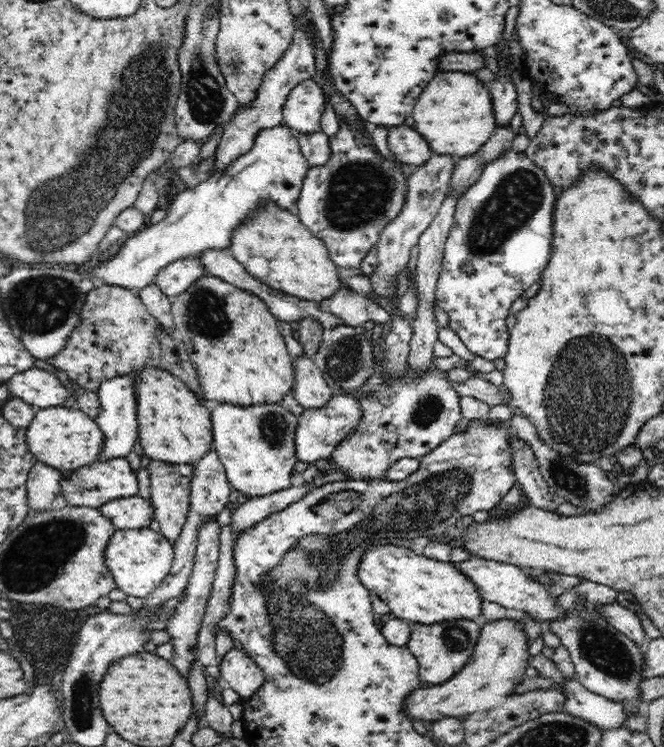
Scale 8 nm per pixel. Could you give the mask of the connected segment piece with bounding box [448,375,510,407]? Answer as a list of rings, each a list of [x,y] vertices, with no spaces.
[[[470,377],[464,382],[454,382],[448,380],[448,383],[454,387],[454,391],[463,396],[472,396],[491,407],[498,406],[498,404],[504,404],[504,402],[510,402],[510,397],[507,396],[506,392],[503,392],[501,386],[496,387],[488,380],[482,377]]]

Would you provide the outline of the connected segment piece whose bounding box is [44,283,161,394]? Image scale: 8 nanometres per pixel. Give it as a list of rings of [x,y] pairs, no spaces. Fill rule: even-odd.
[[[104,283],[86,294],[86,300],[79,308],[78,326],[67,336],[64,348],[44,361],[52,364],[55,370],[64,370],[71,383],[78,385],[78,390],[97,394],[106,379],[159,366],[158,326],[157,318],[150,314],[135,290]]]

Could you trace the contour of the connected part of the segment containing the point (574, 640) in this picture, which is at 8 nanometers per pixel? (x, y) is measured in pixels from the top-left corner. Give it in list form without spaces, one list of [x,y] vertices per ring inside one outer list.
[[[584,579],[582,584],[568,588],[557,598],[557,602],[569,613],[569,617],[564,621],[557,621],[552,625],[546,625],[550,632],[556,634],[561,640],[561,645],[570,653],[574,668],[574,678],[584,686],[590,693],[599,697],[606,698],[607,701],[614,702],[615,705],[622,705],[623,710],[627,712],[627,716],[631,716],[638,711],[643,712],[646,704],[643,700],[643,692],[641,692],[640,684],[646,680],[641,675],[644,671],[644,652],[640,646],[634,644],[633,639],[628,639],[621,634],[616,628],[613,628],[602,616],[596,608],[604,606],[604,604],[617,603],[618,592],[614,589],[597,584]]]

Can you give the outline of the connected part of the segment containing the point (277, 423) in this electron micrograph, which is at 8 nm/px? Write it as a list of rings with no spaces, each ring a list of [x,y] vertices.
[[[216,403],[211,405],[210,411],[212,448],[222,461],[227,480],[236,490],[246,492],[244,496],[250,499],[266,497],[289,488],[292,468],[297,462],[295,432],[299,417],[280,403],[252,405],[250,408]]]

